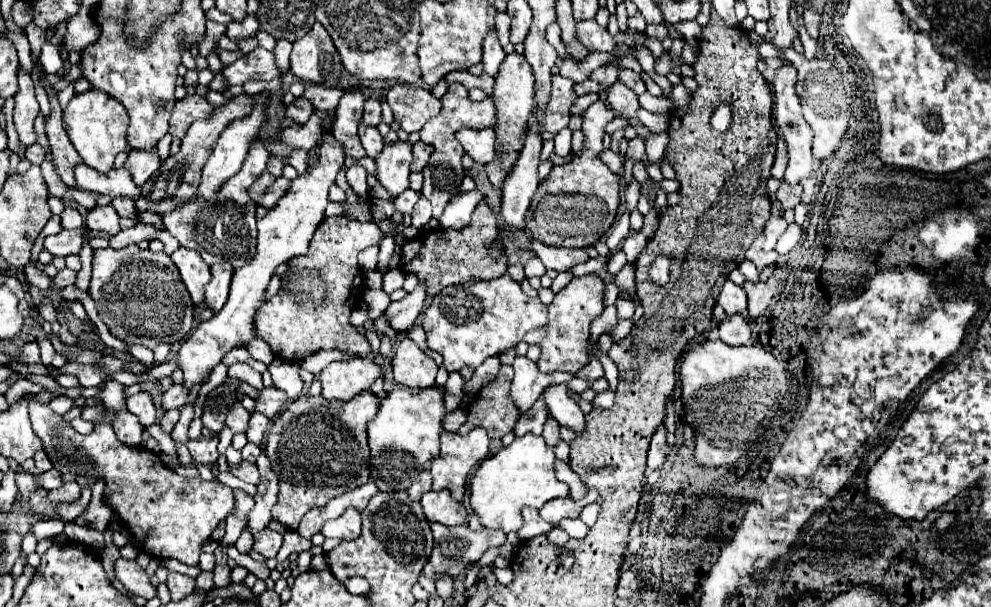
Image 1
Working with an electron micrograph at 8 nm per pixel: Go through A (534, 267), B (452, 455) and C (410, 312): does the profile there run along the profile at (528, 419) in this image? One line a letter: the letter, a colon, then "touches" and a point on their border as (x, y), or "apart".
A: apart
B: apart
C: apart

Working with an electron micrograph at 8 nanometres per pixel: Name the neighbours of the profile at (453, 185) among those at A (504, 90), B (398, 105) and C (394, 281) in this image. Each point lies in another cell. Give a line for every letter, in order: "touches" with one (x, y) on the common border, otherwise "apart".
A: touches (495, 110)
B: touches (434, 116)
C: apart

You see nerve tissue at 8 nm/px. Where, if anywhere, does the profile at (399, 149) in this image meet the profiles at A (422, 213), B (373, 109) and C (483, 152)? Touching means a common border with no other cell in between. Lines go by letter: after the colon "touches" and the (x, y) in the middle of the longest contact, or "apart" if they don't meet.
A: apart
B: apart
C: apart

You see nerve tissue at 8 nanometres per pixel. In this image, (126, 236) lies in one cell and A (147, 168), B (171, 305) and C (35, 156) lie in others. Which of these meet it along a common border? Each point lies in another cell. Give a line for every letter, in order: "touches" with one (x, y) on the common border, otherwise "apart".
A: apart
B: touches (121, 247)
C: apart

